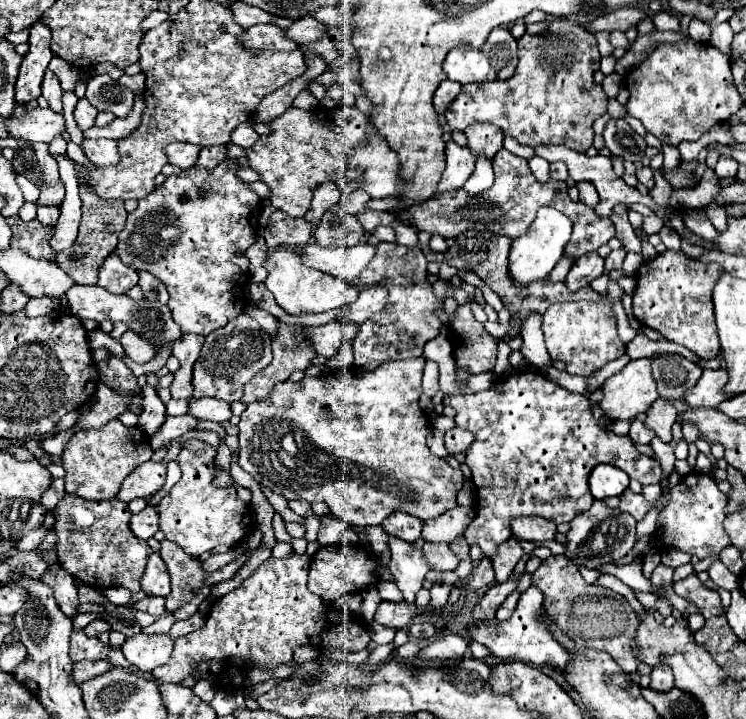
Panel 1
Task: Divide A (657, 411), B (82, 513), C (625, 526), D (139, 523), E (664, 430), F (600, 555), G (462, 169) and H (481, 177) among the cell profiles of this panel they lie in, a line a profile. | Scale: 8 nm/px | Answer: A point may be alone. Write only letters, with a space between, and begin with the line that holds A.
A E
B
C F
D
G
H

